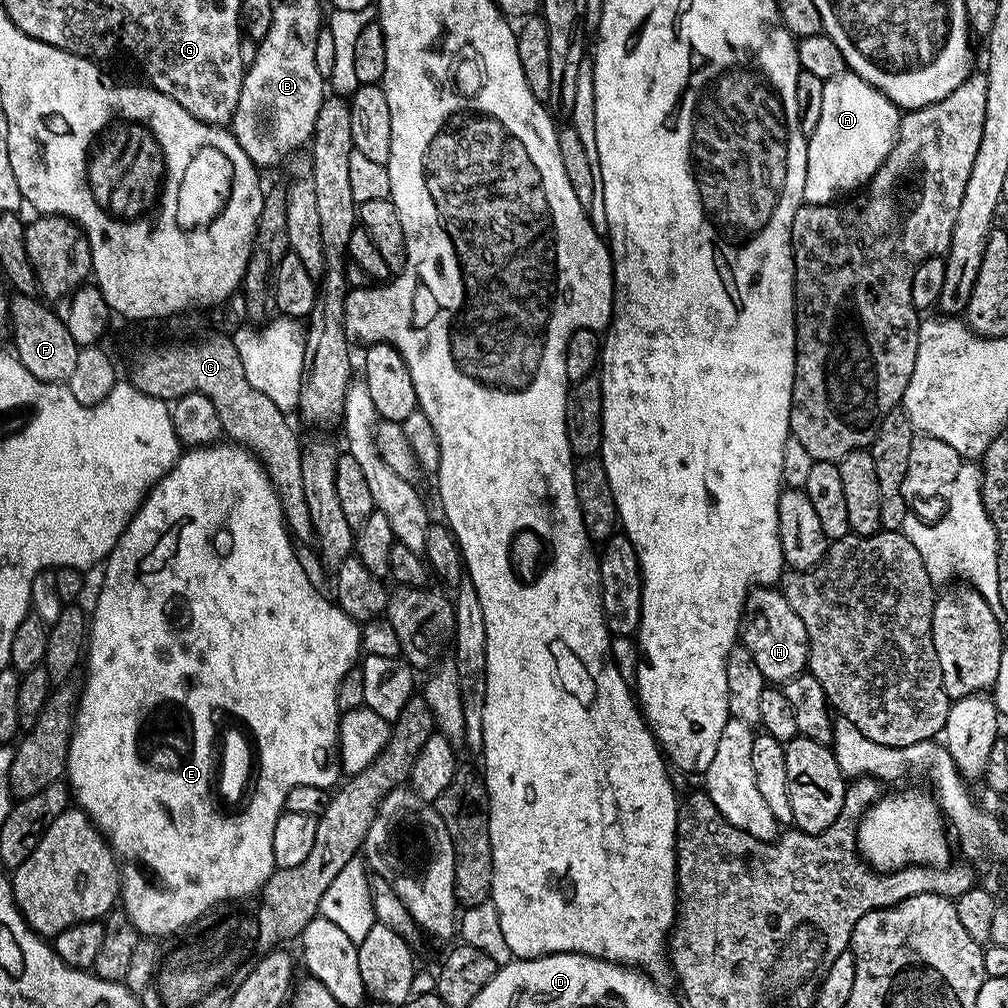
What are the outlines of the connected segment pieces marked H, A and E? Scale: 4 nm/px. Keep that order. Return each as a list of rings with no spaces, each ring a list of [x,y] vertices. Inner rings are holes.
[[[761,586],[752,589],[744,601],[741,645],[750,650],[759,673],[770,684],[785,684],[805,671],[809,656],[809,635],[802,618],[786,602],[779,589]]]
[[[845,70],[824,82],[822,114],[807,137],[805,204],[831,204],[863,189],[886,162],[900,132],[901,109],[870,82]]]
[[[217,442],[208,445],[207,448],[194,448],[185,451],[176,464],[165,474],[160,481],[149,488],[144,501],[140,503],[140,508],[132,515],[132,521],[124,527],[124,533],[120,535],[120,541],[114,546],[104,568],[104,581],[100,584],[100,593],[96,596],[96,605],[90,608],[90,623],[88,625],[88,638],[86,641],[86,668],[88,664],[88,677],[84,680],[84,688],[78,692],[78,707],[76,709],[76,724],[72,728],[70,738],[70,750],[68,751],[68,767],[66,769],[66,783],[74,797],[75,803],[92,819],[97,830],[103,834],[116,853],[116,859],[120,866],[120,900],[122,910],[130,918],[130,922],[144,938],[161,938],[168,936],[171,932],[179,933],[181,930],[194,923],[200,916],[205,916],[211,912],[218,904],[230,900],[242,900],[246,896],[251,896],[257,892],[262,885],[272,877],[274,871],[274,854],[272,853],[272,843],[274,842],[274,822],[278,822],[280,813],[284,811],[286,794],[294,790],[294,786],[299,784],[323,784],[336,786],[341,783],[342,769],[340,767],[340,717],[342,710],[338,706],[338,682],[348,672],[353,671],[356,654],[359,655],[357,645],[348,644],[348,639],[359,637],[359,625],[339,608],[331,599],[322,597],[310,586],[310,581],[306,578],[305,571],[302,570],[301,563],[295,558],[295,543],[290,535],[288,525],[284,520],[283,508],[279,502],[279,495],[276,488],[271,484],[271,480],[264,471],[263,465],[246,448],[233,442]]]

